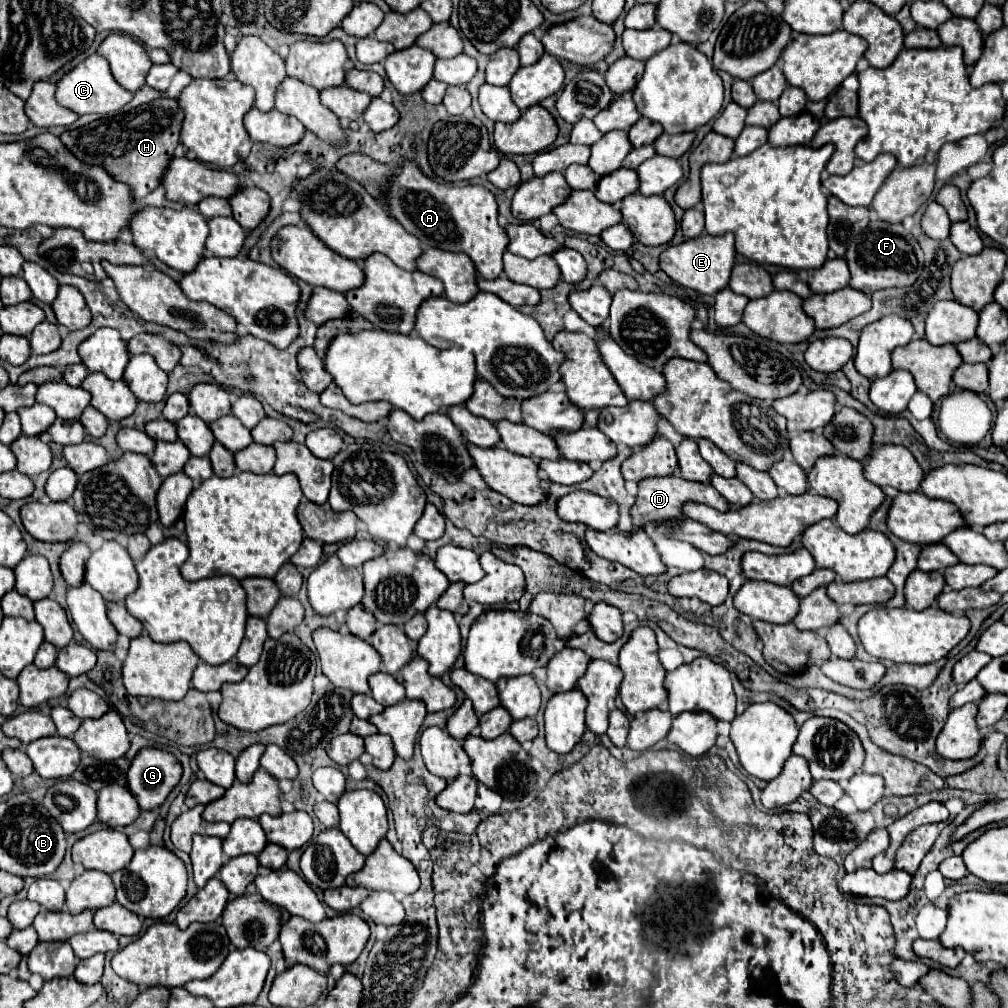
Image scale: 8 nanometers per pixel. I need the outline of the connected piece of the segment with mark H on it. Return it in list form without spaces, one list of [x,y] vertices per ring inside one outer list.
[[[159,98],[131,112],[101,118],[77,130],[65,130],[59,138],[75,158],[89,166],[101,166],[113,180],[127,184],[133,196],[133,206],[137,206],[159,186],[163,168],[169,164],[169,158],[173,158],[179,144],[181,120],[183,116],[177,108],[177,100]]]

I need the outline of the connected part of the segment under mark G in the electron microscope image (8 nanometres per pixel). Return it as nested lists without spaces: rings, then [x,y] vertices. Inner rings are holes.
[[[143,748],[133,758],[127,772],[127,788],[137,798],[141,810],[159,808],[181,780],[177,758],[159,748]]]

